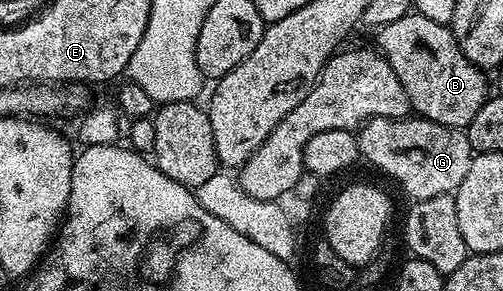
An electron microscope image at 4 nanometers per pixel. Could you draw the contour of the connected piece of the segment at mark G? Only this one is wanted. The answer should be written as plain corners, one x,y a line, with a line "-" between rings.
420,116
373,118
356,135
360,157
394,178
413,200
453,194
463,184
475,153
464,129
435,124
430,118

